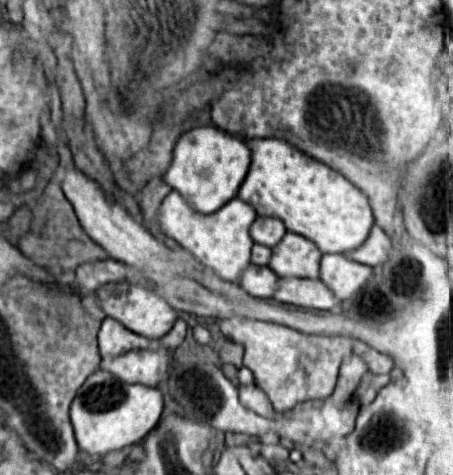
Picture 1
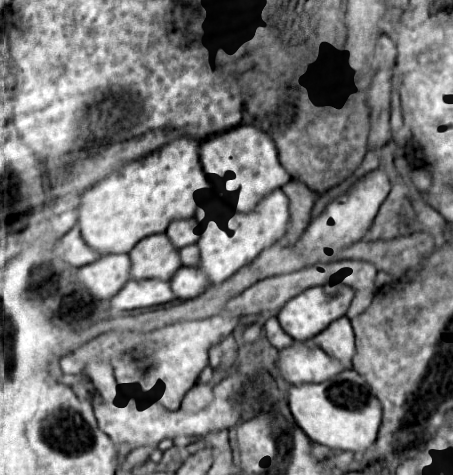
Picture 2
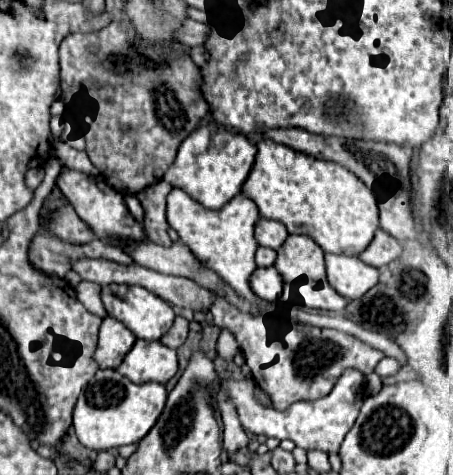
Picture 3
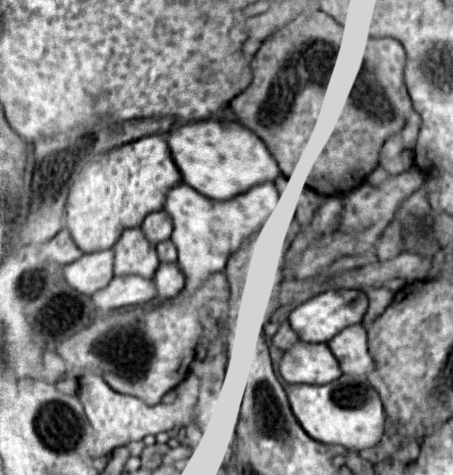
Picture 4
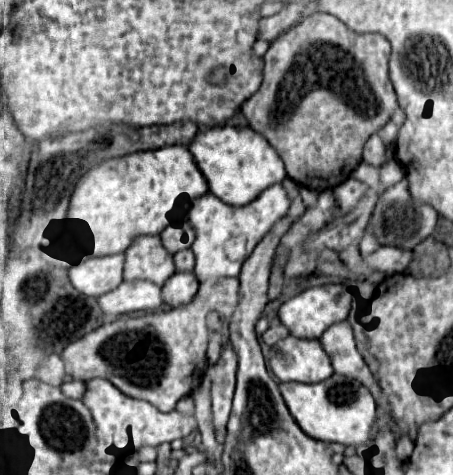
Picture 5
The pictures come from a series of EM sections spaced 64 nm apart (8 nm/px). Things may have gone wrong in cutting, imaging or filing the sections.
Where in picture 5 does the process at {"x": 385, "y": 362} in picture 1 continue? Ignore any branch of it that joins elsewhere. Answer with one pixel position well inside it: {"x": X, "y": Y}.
{"x": 50, "y": 372}

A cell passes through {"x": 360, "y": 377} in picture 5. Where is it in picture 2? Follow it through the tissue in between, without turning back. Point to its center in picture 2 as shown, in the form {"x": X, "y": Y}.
{"x": 336, "y": 340}

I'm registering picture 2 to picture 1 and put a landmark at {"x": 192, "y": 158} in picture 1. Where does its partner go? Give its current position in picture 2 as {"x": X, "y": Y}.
{"x": 260, "y": 158}

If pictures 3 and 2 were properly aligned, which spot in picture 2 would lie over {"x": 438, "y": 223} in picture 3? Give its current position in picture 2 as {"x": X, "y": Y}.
{"x": 14, "y": 223}

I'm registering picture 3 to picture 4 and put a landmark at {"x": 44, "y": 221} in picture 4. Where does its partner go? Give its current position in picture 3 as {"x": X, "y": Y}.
{"x": 405, "y": 222}

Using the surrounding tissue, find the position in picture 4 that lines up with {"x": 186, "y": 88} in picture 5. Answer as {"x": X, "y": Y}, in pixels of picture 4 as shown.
{"x": 171, "y": 82}

